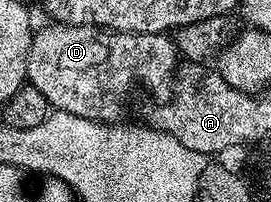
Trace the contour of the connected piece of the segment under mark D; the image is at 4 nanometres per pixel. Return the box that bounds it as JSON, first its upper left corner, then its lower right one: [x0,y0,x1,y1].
[27,22,179,123]

